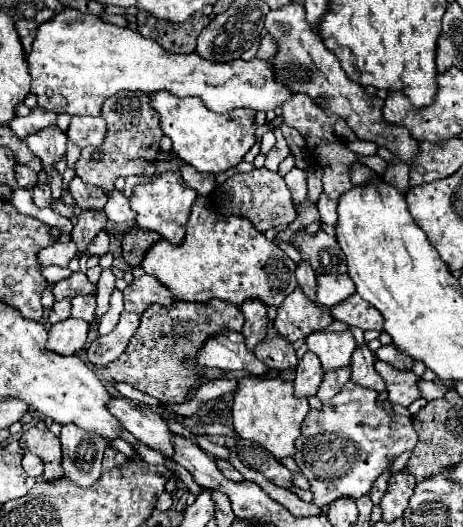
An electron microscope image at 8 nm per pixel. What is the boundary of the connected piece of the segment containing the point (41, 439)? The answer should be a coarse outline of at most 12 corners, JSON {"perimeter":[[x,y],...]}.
{"perimeter":[[50,430],[22,432],[22,454],[44,464],[44,480],[62,478],[60,440]]}

